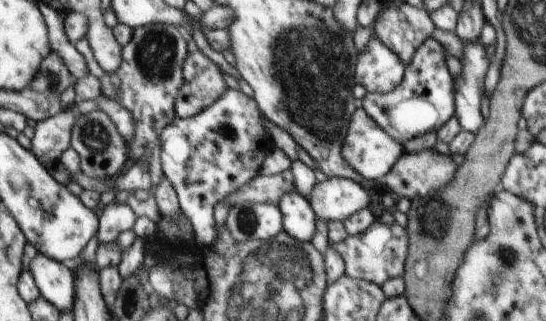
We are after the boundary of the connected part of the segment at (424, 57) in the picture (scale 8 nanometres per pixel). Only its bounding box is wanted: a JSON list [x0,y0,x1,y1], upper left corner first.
[359,37,456,145]

